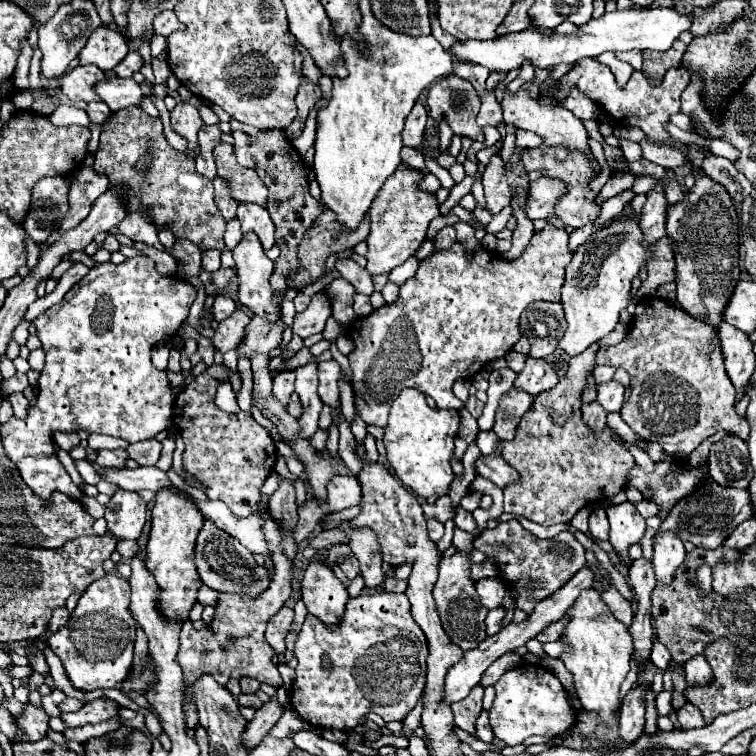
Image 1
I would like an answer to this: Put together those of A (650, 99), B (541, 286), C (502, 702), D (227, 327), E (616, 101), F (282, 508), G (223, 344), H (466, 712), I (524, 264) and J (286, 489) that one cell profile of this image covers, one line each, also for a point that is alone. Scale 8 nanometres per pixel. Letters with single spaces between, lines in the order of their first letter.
A E
B I
C
D G
F J
H

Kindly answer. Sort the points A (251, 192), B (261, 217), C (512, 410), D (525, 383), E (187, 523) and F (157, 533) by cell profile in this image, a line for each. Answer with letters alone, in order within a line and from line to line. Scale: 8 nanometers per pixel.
A
B
C
D
E F

